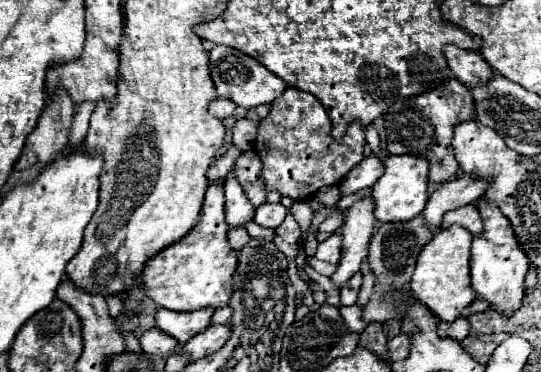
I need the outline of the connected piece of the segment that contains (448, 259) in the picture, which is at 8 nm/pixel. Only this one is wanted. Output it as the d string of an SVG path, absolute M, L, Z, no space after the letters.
M452 225L450 229L436 233L430 245L426 245L426 249L422 249L422 253L418 255L410 289L416 299L442 321L458 319L464 309L476 299L470 283L470 245L472 233L460 225Z

